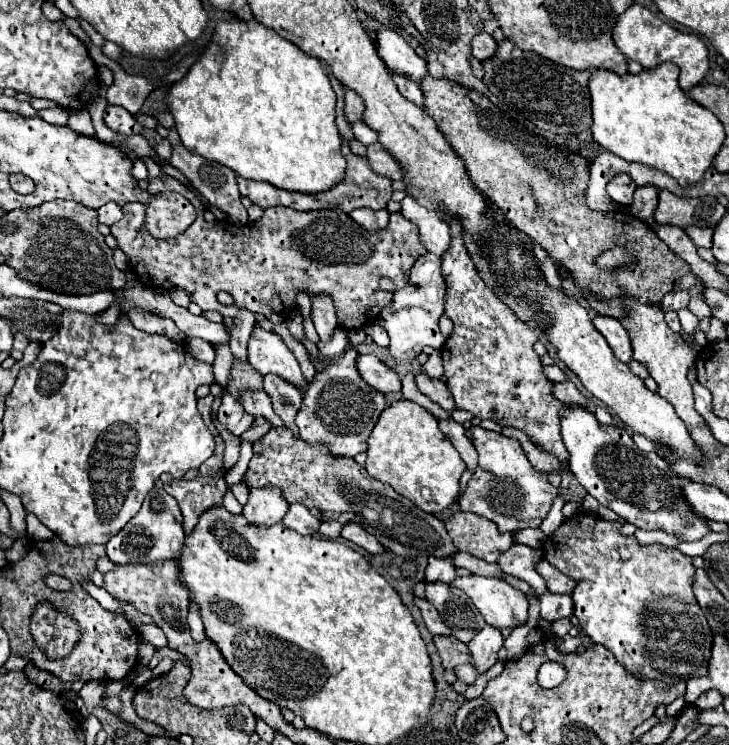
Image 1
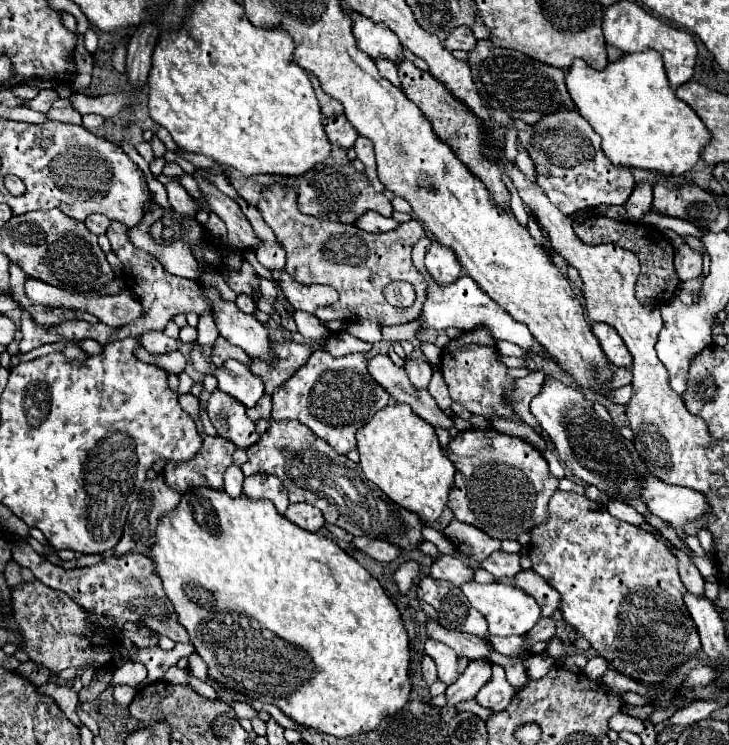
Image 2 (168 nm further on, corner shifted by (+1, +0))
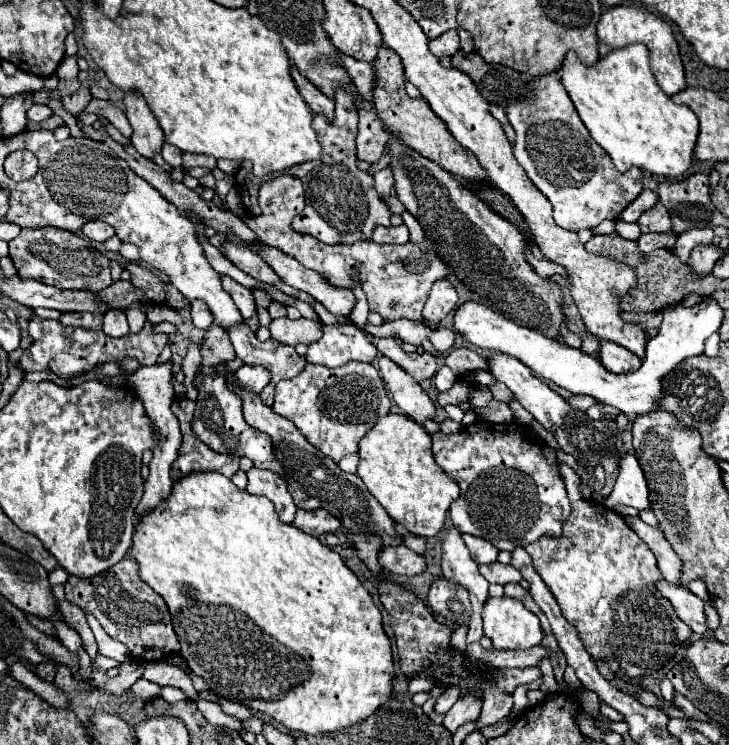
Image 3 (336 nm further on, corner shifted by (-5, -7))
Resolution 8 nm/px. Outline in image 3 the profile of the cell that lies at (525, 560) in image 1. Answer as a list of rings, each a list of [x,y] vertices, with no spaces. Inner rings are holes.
[[[492,562],[492,564],[484,564],[480,566],[480,574],[494,584],[508,584],[508,582],[520,582],[522,576],[516,568],[512,568],[510,564],[502,564],[502,562]]]

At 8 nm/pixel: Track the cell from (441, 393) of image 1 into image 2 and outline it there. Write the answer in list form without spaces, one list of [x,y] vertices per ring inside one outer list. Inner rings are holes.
[[[406,357],[404,371],[414,387],[428,387],[428,381],[432,377],[432,367],[428,361],[424,361],[420,357]]]

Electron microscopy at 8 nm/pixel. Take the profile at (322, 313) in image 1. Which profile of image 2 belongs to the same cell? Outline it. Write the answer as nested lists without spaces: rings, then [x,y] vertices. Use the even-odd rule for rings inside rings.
[[[284,269],[282,271],[272,271],[272,279],[278,283],[280,291],[284,293],[284,297],[288,299],[288,303],[294,309],[302,309],[308,313],[314,313],[314,309],[322,307],[322,305],[332,305],[334,301],[338,301],[338,293],[334,293],[334,289],[330,287],[322,287],[322,285],[298,285]]]

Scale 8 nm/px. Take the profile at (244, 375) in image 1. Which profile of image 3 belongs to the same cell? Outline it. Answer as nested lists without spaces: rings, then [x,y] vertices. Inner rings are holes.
[[[212,324],[212,328],[206,332],[206,338],[202,344],[202,358],[204,358],[202,366],[216,366],[220,362],[230,362],[236,358],[236,352],[224,328]]]

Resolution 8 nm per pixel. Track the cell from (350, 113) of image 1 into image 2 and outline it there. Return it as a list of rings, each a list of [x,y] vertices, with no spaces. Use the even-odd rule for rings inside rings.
[[[310,77],[310,81],[312,81],[312,87],[314,87],[314,91],[316,91],[316,97],[318,97],[322,115],[324,115],[324,117],[332,117],[334,113],[342,113],[342,105],[322,91],[322,87],[320,87],[320,83],[316,81],[316,77]]]

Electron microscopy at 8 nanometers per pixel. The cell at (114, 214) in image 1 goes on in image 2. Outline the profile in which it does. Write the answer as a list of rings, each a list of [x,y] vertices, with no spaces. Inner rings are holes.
[[[90,215],[84,223],[94,235],[102,235],[102,233],[106,233],[106,229],[110,225],[110,219],[106,215]]]

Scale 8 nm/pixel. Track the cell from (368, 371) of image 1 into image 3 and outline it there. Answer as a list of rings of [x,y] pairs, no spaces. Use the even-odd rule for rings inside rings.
[[[380,356],[378,364],[382,380],[392,394],[392,400],[400,406],[400,410],[416,422],[432,420],[436,414],[436,404],[428,396],[428,392],[390,358]]]

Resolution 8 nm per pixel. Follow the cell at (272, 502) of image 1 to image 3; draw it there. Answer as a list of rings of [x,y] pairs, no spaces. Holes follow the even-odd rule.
[[[252,468],[246,472],[248,474],[248,486],[246,490],[250,494],[256,494],[256,496],[266,496],[268,500],[274,502],[276,506],[276,512],[280,516],[282,522],[286,524],[292,524],[294,520],[294,514],[296,514],[296,504],[286,488],[286,482],[282,476],[274,474],[272,470],[260,470],[260,468]]]

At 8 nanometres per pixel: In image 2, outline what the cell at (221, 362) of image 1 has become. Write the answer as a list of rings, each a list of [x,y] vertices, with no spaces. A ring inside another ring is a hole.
[[[202,313],[200,317],[198,317],[198,343],[202,345],[202,347],[210,347],[210,345],[214,345],[214,341],[216,341],[216,337],[218,337],[218,329],[216,329],[216,325],[214,325],[214,319],[212,319],[212,315],[210,313]]]

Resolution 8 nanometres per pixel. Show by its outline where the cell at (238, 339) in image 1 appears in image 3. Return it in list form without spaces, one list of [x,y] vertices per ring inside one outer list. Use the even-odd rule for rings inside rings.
[[[222,276],[222,288],[232,296],[232,300],[236,302],[236,306],[242,314],[254,314],[256,312],[254,296],[248,288],[244,288],[242,284],[238,284],[236,280],[232,280],[228,276]]]

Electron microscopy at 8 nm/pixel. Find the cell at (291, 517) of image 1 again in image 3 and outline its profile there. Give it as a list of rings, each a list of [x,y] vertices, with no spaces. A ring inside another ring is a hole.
[[[320,508],[320,510],[298,510],[292,524],[296,528],[300,528],[302,532],[312,534],[312,536],[322,536],[322,534],[340,530],[340,520],[330,516],[330,512],[324,508]]]

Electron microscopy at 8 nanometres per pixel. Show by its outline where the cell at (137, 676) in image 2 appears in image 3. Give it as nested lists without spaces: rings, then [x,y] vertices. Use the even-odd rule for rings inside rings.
[[[140,678],[140,680],[134,682],[132,692],[134,692],[138,698],[142,698],[142,700],[152,700],[152,698],[156,698],[156,696],[160,694],[160,686],[158,686],[156,682],[150,682],[150,680],[146,680],[146,678]]]

